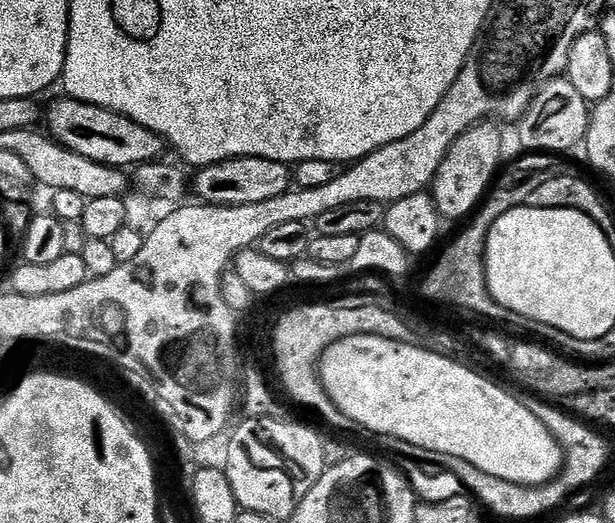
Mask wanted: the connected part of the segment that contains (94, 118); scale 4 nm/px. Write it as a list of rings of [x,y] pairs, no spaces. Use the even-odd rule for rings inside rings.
[[[63,99],[46,108],[47,131],[63,148],[74,150],[74,154],[82,154],[82,158],[90,158],[96,164],[121,170],[135,169],[138,164],[149,164],[151,160],[159,160],[165,155],[166,141],[154,130],[108,108],[99,108],[81,100]]]

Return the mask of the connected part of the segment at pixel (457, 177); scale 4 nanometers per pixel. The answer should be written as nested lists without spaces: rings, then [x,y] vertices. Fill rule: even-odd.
[[[481,122],[466,130],[466,134],[459,136],[450,146],[442,166],[436,171],[436,179],[430,185],[430,195],[445,221],[463,221],[471,217],[481,207],[486,193],[497,179],[502,168],[500,155],[504,152],[504,140],[496,128],[499,127],[495,123]]]

